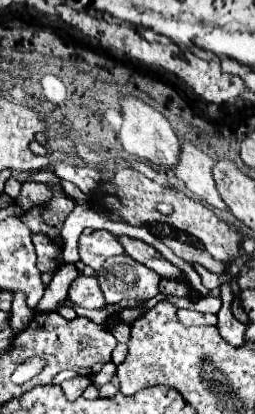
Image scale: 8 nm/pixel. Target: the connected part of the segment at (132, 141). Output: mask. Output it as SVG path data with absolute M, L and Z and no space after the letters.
M123 97L121 99L121 107L123 107L123 127L119 131L121 137L121 145L127 153L135 155L137 159L149 161L153 165L165 167L165 169L173 169L179 163L179 137L175 135L175 131L171 129L167 117L163 117L157 109L149 107L147 103L135 99L135 97Z

